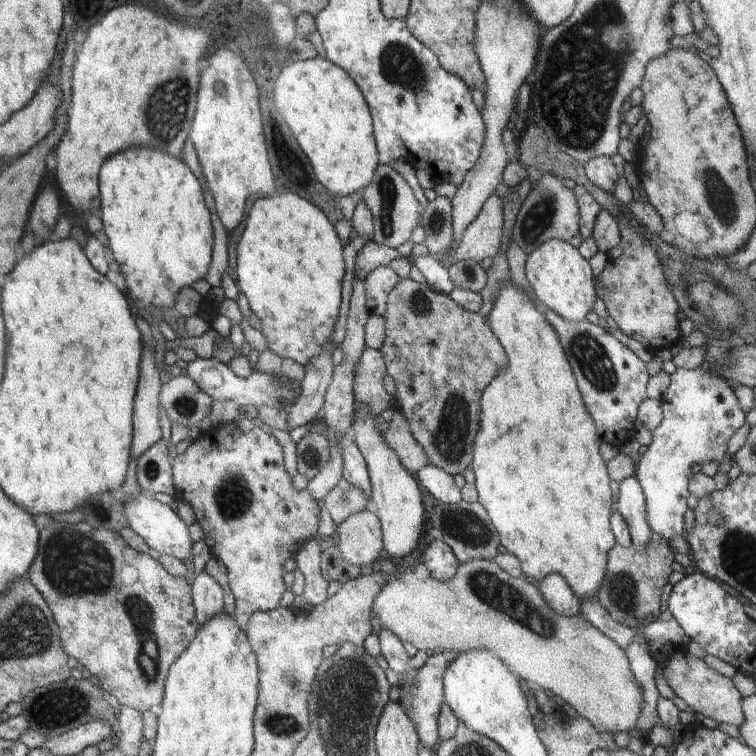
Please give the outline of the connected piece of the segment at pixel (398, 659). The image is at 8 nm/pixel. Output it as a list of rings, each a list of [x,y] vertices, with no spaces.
[[[384,626],[377,630],[377,635],[380,640],[381,654],[388,663],[388,668],[400,677],[408,670],[419,670],[430,656],[429,652],[418,651],[411,658],[404,649],[400,638],[396,638],[392,632],[384,630]]]

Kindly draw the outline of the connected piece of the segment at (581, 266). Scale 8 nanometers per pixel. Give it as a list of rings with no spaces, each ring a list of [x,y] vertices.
[[[551,239],[538,246],[527,256],[525,274],[535,300],[554,310],[564,320],[587,320],[586,316],[593,311],[596,304],[594,274],[589,262],[569,242]]]

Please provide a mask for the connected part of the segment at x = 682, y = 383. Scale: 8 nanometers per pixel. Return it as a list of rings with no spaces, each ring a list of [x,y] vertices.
[[[701,367],[695,370],[677,368],[670,375],[670,385],[661,401],[662,423],[653,432],[648,452],[640,457],[646,522],[651,532],[664,536],[666,541],[685,533],[688,480],[694,468],[710,460],[720,465],[728,455],[730,438],[746,423],[747,414],[740,409],[734,389],[725,379],[710,376]]]

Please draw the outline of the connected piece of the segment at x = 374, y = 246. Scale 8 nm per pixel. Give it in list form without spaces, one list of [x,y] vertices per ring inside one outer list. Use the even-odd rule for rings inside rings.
[[[370,241],[358,251],[354,259],[354,278],[360,278],[364,282],[366,276],[377,267],[389,266],[398,256],[395,249]]]

